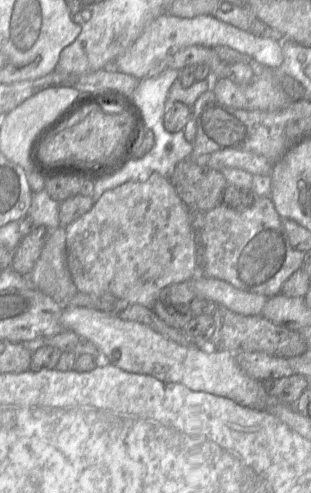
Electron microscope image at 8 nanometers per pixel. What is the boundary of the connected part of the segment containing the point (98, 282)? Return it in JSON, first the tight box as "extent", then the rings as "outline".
{"extent":[64,175,199,308],"outline":[[[161,175],[126,182],[105,191],[87,213],[64,227],[67,263],[77,292],[93,296],[112,295],[130,305],[151,308],[162,289],[190,282],[198,275],[198,252],[194,238],[197,222],[199,215],[187,208],[169,179]]]}

